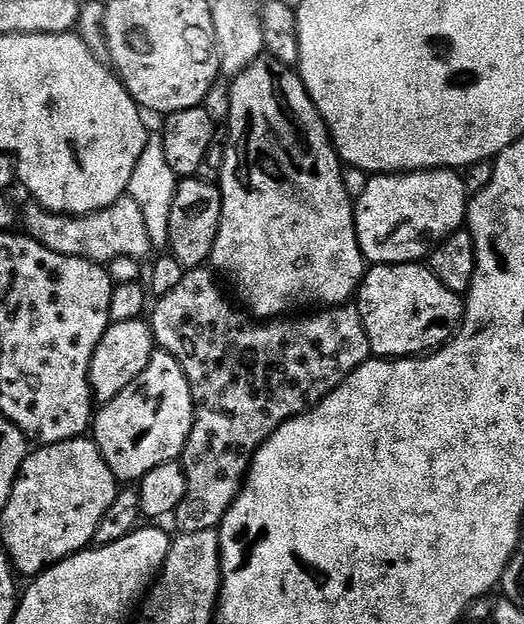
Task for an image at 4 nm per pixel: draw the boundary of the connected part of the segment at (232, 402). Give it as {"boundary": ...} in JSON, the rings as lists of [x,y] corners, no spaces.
{"boundary":[[[199,267],[188,269],[184,275],[184,279],[180,279],[179,285],[174,290],[168,291],[168,295],[159,297],[153,302],[152,312],[148,317],[150,329],[154,332],[155,346],[161,352],[175,357],[180,363],[180,367],[188,379],[188,387],[192,391],[192,399],[194,400],[192,431],[188,435],[188,443],[184,447],[180,458],[180,464],[186,476],[186,494],[184,495],[184,499],[180,499],[180,507],[176,507],[176,511],[172,515],[172,521],[178,524],[178,527],[176,527],[178,533],[217,529],[221,525],[226,512],[232,507],[232,503],[238,498],[238,492],[242,490],[242,483],[250,471],[250,464],[256,450],[286,421],[291,421],[293,417],[298,417],[301,413],[309,413],[349,373],[356,371],[365,361],[371,360],[372,357],[368,335],[364,331],[364,323],[360,319],[360,311],[353,304],[347,303],[337,307],[326,307],[321,311],[311,312],[314,313],[311,317],[298,317],[295,321],[286,321],[290,319],[255,319],[253,316],[243,312],[241,308],[238,308],[238,310],[230,306],[230,301],[222,294],[222,289],[218,286],[217,280],[219,281],[219,278],[209,268]]]}

